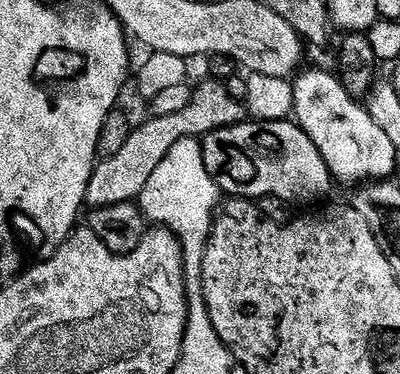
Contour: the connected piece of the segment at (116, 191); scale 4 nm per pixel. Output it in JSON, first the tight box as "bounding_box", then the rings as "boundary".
{"bounding_box":[86,78,246,209],"boundary":[[[205,78],[195,85],[192,101],[182,110],[165,116],[152,116],[145,124],[137,123],[132,129],[130,138],[118,149],[118,154],[100,160],[90,174],[90,182],[86,186],[86,204],[89,209],[109,208],[119,204],[131,204],[139,201],[142,190],[146,190],[146,182],[154,174],[154,169],[175,143],[187,136],[203,138],[223,128],[234,128],[243,125],[246,120],[245,101],[233,98],[227,83]]]}

